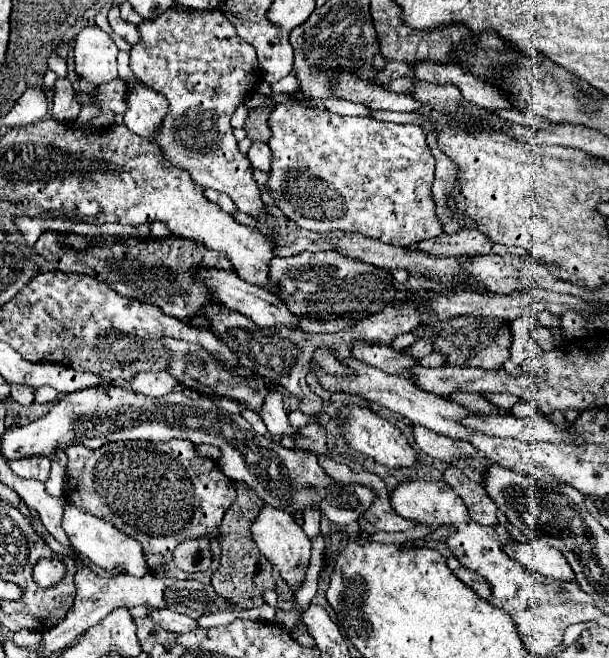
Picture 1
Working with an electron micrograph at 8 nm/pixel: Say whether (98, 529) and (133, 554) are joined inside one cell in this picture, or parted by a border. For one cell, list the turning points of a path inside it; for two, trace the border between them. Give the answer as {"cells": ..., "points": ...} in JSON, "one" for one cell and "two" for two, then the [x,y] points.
{"cells":"one","points":[[114,543]]}

